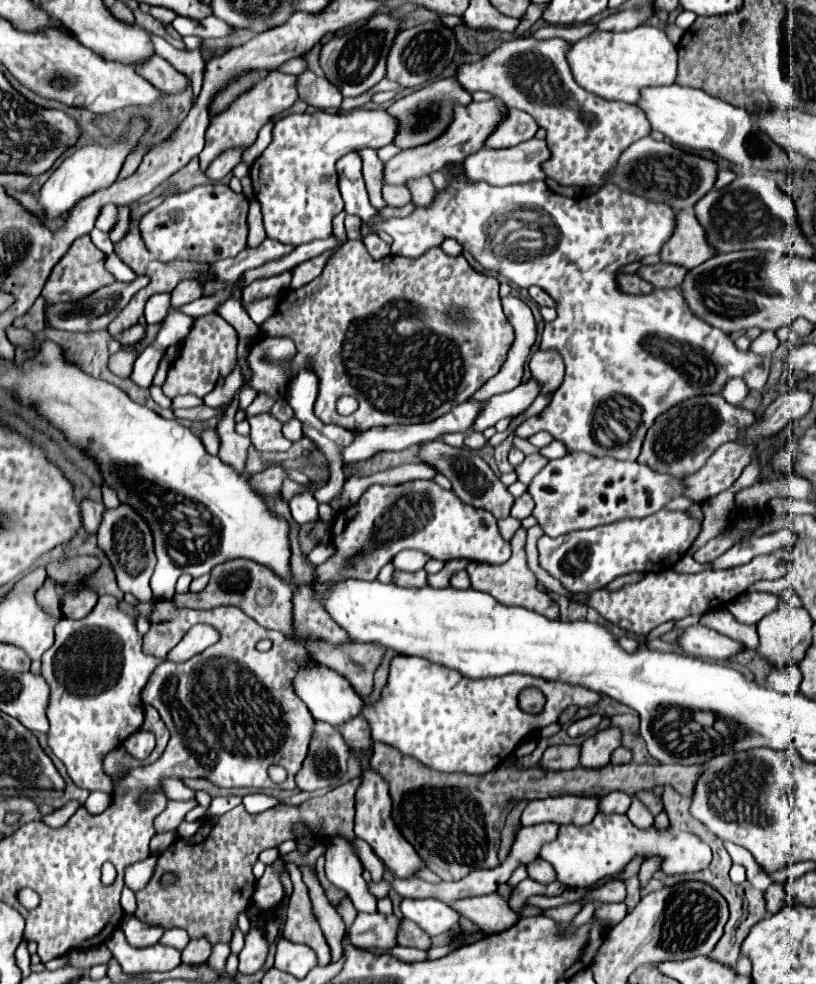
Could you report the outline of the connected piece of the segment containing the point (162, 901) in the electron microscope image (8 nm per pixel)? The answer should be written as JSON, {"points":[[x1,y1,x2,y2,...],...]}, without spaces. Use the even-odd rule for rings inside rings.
{"points":[[350,780,324,796,310,798,300,806,280,804,260,814,248,814,240,804,222,816,198,818,200,828,194,836,176,838,158,856,152,880,142,892,136,892,138,908,134,916,164,930,180,926,190,934,190,940,206,938,210,944,230,942,238,916,248,908,256,890,252,866,256,864,258,854,266,848,282,844,284,840,292,840,294,836,290,826,294,822,306,824,306,828,320,840,334,834,354,838,354,794,358,784,360,780],[166,872,174,874,174,882,162,882]]}

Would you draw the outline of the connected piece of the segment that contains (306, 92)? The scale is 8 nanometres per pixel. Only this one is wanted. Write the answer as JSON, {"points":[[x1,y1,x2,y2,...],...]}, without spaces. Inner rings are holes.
{"points":[[304,70,302,74,296,76,296,86,298,86,298,96,310,106,320,106,320,110,326,108,340,108,342,104,342,94,336,90,332,84,328,84,326,78,318,78,314,72]]}

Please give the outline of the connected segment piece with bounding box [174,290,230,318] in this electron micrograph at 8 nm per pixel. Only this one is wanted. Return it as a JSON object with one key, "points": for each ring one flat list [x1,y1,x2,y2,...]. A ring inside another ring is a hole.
{"points":[[222,290,222,292,214,294,214,296,202,296,202,298,190,302,190,304,184,304,184,306,180,306,180,308,174,308,174,310,184,312,186,316,200,318,200,316,204,316,204,314,214,312,214,310,218,308,218,304,220,304,222,300,226,300,228,296,230,296,230,290]]}

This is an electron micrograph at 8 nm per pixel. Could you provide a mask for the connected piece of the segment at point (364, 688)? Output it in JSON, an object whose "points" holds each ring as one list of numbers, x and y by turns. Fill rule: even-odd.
{"points":[[306,640,302,644,308,648,308,652,312,652,312,656,316,656,316,662,328,664,338,674,346,676,358,694,370,694,372,674,384,654,382,646,354,642,326,644,326,640]]}

